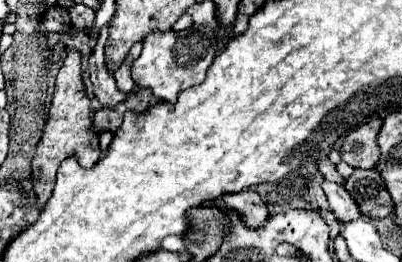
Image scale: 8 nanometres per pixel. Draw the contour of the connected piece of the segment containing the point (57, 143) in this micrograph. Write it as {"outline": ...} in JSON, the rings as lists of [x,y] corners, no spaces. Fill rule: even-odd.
{"outline":[[[71,50],[63,60],[63,66],[55,80],[55,94],[49,108],[49,118],[43,128],[43,136],[35,148],[33,162],[31,162],[31,178],[33,178],[33,192],[37,196],[37,206],[43,206],[51,196],[55,186],[55,174],[63,160],[75,156],[83,168],[93,168],[93,164],[101,158],[99,150],[99,136],[91,132],[91,110],[89,98],[85,96],[85,86],[81,80],[81,56],[77,50]]]}

